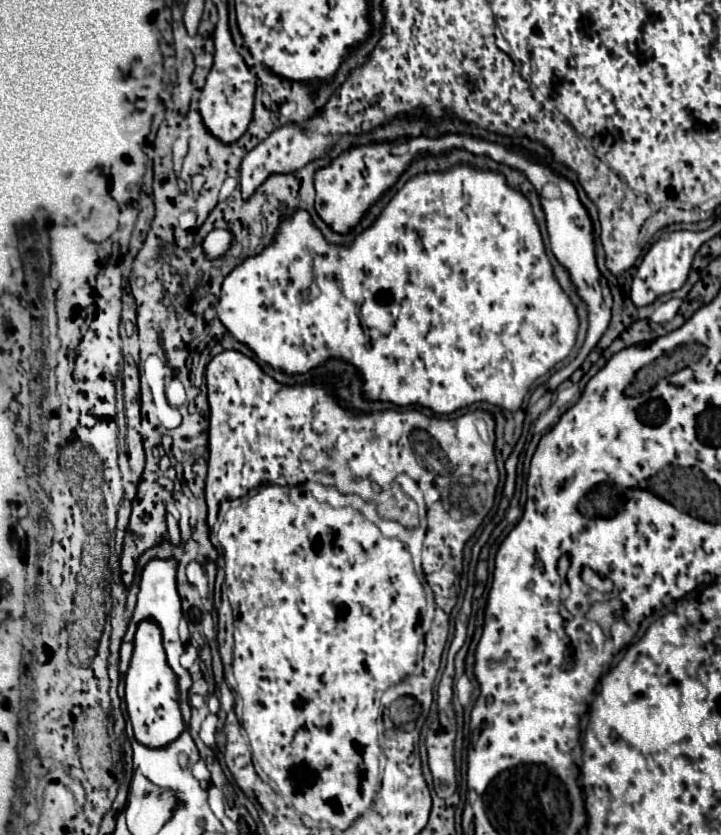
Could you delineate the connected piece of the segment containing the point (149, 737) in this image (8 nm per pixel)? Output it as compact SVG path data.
M141 623L141 627L137 627L133 645L133 659L125 675L127 713L133 723L135 739L143 747L163 749L185 731L185 723L179 711L177 677L173 675L173 671L169 671L169 665L165 663L165 651L161 651L161 631L157 631L153 623Z

